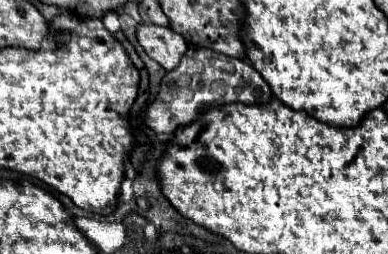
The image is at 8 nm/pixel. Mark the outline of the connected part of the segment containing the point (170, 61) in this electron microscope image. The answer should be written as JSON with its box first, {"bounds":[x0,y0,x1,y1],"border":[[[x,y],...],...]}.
{"bounds":[138,24,188,72],"border":[[[140,24],[138,26],[138,42],[146,50],[146,54],[156,60],[166,72],[174,70],[188,46],[182,36],[174,34],[174,30],[156,26],[156,24]]]}

